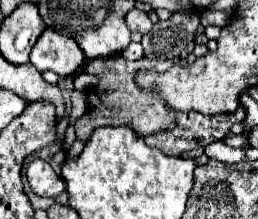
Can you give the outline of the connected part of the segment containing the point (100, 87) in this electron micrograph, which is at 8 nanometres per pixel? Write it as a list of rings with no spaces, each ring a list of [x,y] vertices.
[[[113,56],[113,58],[95,58],[87,64],[85,72],[89,74],[97,74],[99,76],[99,84],[87,92],[87,98],[89,98],[89,108],[87,108],[87,114],[75,124],[75,130],[77,130],[77,138],[81,140],[89,140],[91,132],[97,128],[97,126],[103,126],[103,124],[125,124],[125,126],[131,126],[137,134],[141,136],[149,136],[149,134],[155,134],[155,132],[161,132],[161,130],[169,130],[173,128],[175,120],[173,116],[165,110],[165,104],[159,100],[159,96],[151,94],[151,92],[143,92],[141,88],[135,86],[133,82],[133,76],[137,70],[141,68],[148,68],[158,70],[159,72],[165,72],[173,66],[171,60],[150,60],[149,58],[141,58],[131,62],[131,60],[125,60],[123,56]]]

